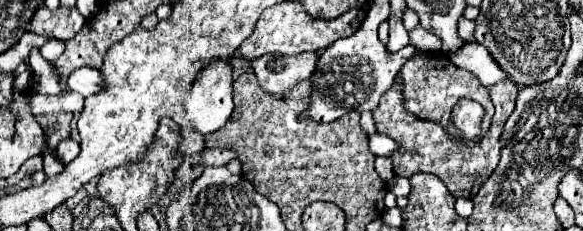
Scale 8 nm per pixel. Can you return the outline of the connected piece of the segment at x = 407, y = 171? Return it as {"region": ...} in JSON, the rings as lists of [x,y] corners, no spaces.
{"region":[[[394,83],[386,91],[386,95],[380,99],[378,109],[372,113],[376,129],[380,133],[392,137],[400,145],[400,151],[396,151],[392,155],[394,173],[402,175],[402,177],[410,177],[412,173],[418,173],[418,171],[432,173],[432,175],[442,179],[442,183],[448,187],[448,191],[454,197],[472,197],[472,195],[476,195],[480,185],[486,181],[486,177],[496,169],[499,163],[502,146],[498,143],[498,137],[500,137],[498,127],[504,127],[506,119],[514,111],[514,101],[516,101],[516,95],[518,95],[518,87],[512,85],[512,83],[498,83],[498,85],[490,87],[488,91],[490,91],[490,99],[496,107],[496,113],[494,113],[494,119],[492,119],[492,129],[474,147],[466,148],[456,138],[446,135],[446,131],[438,123],[416,118],[416,115],[404,111],[402,109],[400,85]]]}

